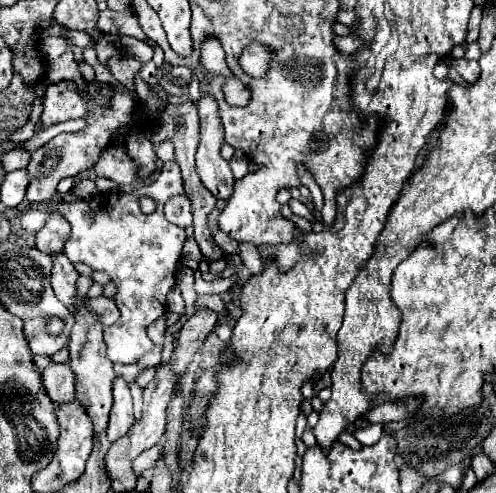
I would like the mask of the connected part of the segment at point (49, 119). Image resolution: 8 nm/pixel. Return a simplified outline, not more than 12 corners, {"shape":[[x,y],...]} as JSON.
{"shape":[[72,81],[50,85],[36,133],[88,117]]}

